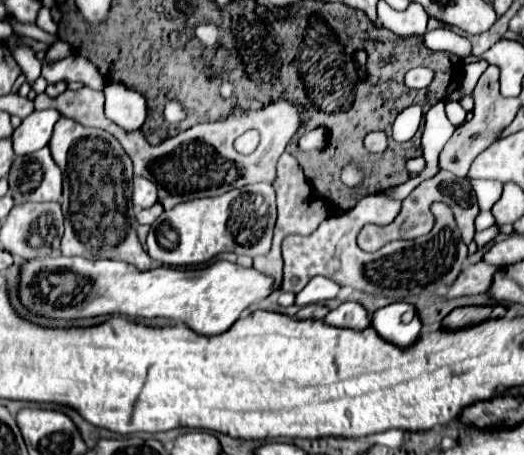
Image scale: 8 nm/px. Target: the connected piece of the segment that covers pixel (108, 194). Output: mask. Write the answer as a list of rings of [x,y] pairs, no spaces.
[[[61,116],[49,142],[53,160],[63,170],[61,206],[65,214],[65,234],[61,252],[65,256],[99,256],[123,260],[141,270],[151,268],[151,258],[141,250],[137,238],[137,220],[133,214],[133,162],[129,154],[119,152],[119,142],[105,130],[87,128]]]

